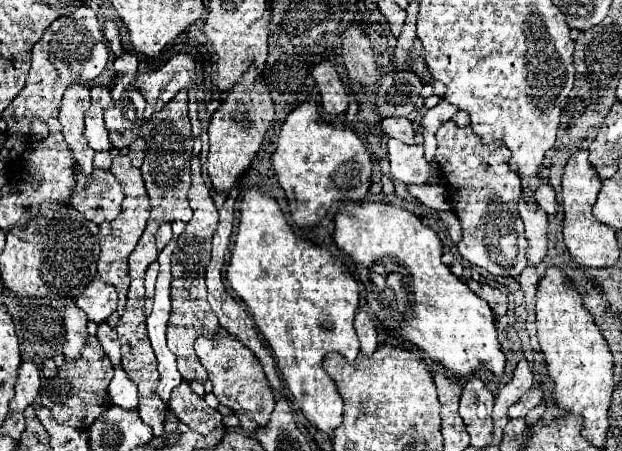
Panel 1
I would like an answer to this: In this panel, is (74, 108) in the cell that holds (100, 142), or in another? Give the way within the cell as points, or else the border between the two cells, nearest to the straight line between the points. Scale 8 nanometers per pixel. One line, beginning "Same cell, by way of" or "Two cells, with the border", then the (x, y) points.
Two cells, with the border (91, 103), (90, 109), (87, 111), (85, 117), (85, 137), (88, 141), (88, 144), (95, 150), (95, 153)

